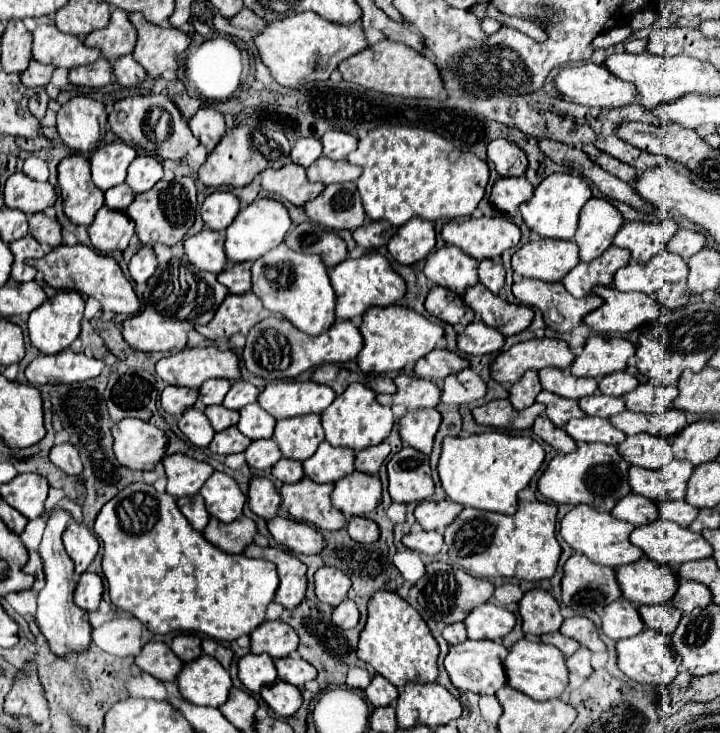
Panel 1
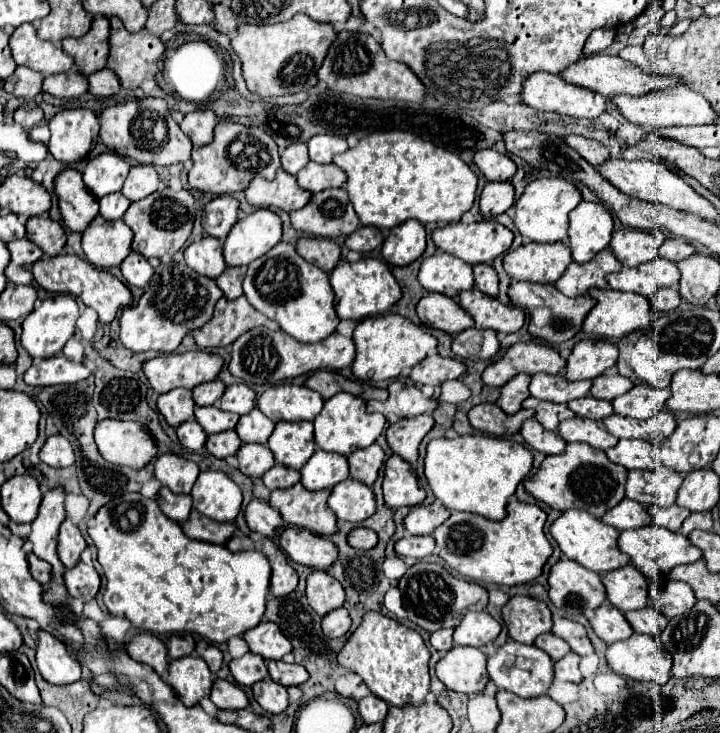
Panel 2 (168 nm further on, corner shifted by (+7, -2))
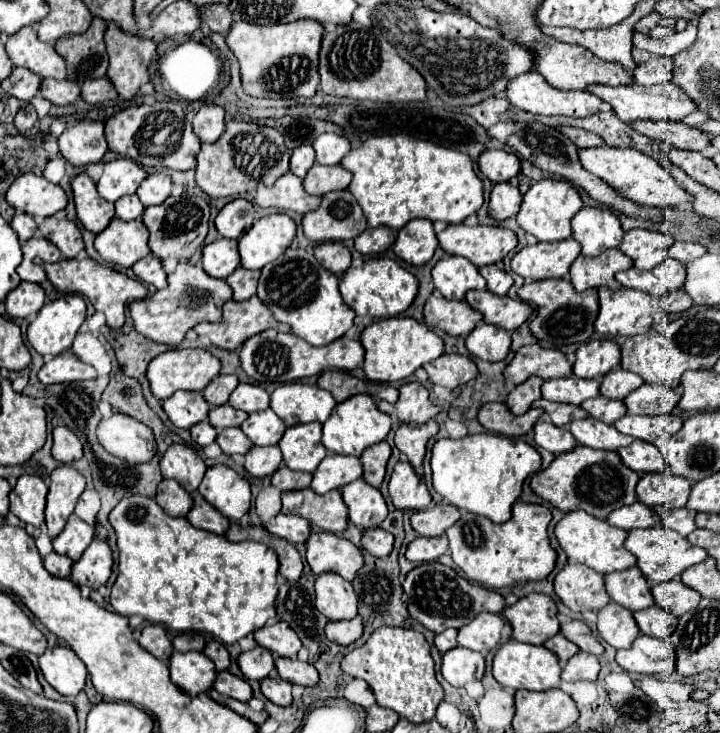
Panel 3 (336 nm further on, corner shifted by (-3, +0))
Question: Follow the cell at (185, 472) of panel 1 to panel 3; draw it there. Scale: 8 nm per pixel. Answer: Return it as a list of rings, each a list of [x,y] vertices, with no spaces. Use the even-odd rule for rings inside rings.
[[[172,444],[160,460],[160,470],[164,478],[172,478],[186,492],[194,492],[204,478],[206,464],[192,448]]]

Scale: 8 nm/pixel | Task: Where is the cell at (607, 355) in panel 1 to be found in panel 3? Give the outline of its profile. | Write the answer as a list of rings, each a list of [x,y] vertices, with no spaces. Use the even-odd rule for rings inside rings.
[[[600,338],[582,344],[576,352],[574,374],[578,378],[598,378],[620,364],[620,346],[614,340]]]

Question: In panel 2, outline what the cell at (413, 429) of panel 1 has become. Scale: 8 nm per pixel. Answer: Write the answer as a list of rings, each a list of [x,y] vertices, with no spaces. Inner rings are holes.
[[[422,414],[416,418],[402,418],[390,424],[390,428],[386,430],[388,446],[392,448],[394,454],[402,456],[406,462],[416,464],[418,446],[432,426],[434,426],[434,418],[430,414]]]

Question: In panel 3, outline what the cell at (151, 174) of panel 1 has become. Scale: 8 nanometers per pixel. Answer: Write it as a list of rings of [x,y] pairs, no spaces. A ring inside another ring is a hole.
[[[156,172],[146,176],[146,180],[138,186],[136,194],[144,206],[152,206],[164,202],[170,196],[170,190],[172,190],[170,176],[166,172]]]

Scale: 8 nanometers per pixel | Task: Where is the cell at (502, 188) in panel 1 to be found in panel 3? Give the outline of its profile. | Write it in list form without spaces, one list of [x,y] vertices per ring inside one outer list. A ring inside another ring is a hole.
[[[500,182],[494,186],[490,194],[488,212],[494,220],[506,220],[520,210],[520,204],[522,204],[522,194],[518,186],[514,186],[512,182]]]

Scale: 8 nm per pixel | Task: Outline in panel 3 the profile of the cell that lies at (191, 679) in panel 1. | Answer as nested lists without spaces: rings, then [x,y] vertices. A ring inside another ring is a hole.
[[[174,652],[170,658],[172,682],[190,696],[208,692],[216,680],[216,674],[214,662],[202,652]]]

